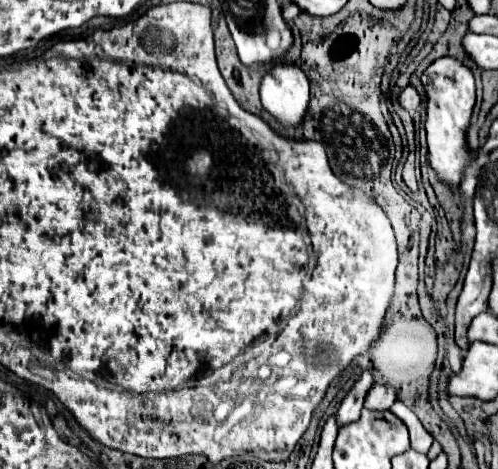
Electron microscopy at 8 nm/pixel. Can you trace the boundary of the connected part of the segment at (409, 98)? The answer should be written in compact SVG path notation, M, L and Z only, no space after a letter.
M407 86L407 88L401 92L401 96L399 96L399 102L401 102L401 104L403 104L403 108L405 108L405 110L409 110L409 112L417 110L417 108L419 108L419 104L421 104L421 100L423 100L421 92L419 92L419 90L415 90L413 86Z

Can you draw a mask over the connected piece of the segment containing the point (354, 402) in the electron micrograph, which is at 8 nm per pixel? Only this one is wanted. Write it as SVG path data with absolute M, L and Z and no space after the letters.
M365 370L359 380L355 382L355 386L347 392L347 396L343 398L339 410L337 410L337 420L339 424L349 424L353 420L359 420L359 412L363 408L363 398L367 394L367 390L373 386L373 374L369 370Z

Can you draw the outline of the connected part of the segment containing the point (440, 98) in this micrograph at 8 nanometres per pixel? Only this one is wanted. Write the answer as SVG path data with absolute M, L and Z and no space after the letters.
M443 56L435 60L421 76L425 94L427 94L427 144L429 144L429 164L435 170L441 184L449 190L457 190L463 172L473 164L479 152L471 150L467 144L467 128L471 122L475 106L475 78L473 72L457 58Z

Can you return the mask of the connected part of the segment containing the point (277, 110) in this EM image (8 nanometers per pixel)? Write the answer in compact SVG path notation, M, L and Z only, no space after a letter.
M277 64L261 82L263 108L285 128L297 128L309 106L309 80L295 64Z

